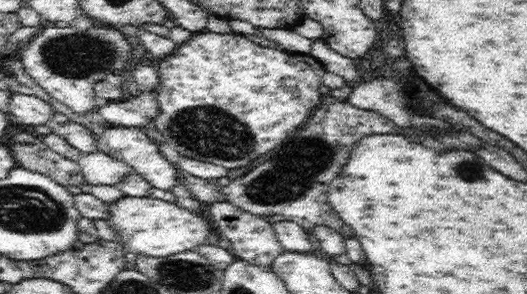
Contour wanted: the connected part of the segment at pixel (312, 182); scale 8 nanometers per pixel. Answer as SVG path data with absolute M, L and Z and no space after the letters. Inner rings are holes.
M330 94L323 95L321 98L320 106L318 106L312 116L308 118L307 122L304 124L304 128L302 128L300 132L296 132L296 138L294 138L294 134L292 134L292 136L290 136L290 138L286 140L286 144L282 146L282 150L280 150L280 154L278 154L278 160L276 160L276 158L272 158L272 160L270 160L272 168L268 168L268 164L261 164L260 166L262 166L262 168L260 168L260 166L258 168L252 168L252 170L244 174L243 176L232 179L227 186L222 188L222 192L226 195L226 200L228 202L238 206L238 208L244 209L246 212L262 215L265 218L274 216L274 214L282 214L282 216L284 216L284 220L298 223L304 230L307 230L310 234L312 234L314 226L318 226L318 224L324 224L326 226L329 226L330 228L333 228L336 232L346 234L346 232L342 232L346 224L344 224L344 222L340 220L340 217L337 216L337 212L330 206L330 203L328 202L328 190L330 188L330 184L334 181L334 178L338 178L338 174L340 174L340 172L342 172L342 168L346 166L346 162L348 162L350 152L352 152L352 149L354 148L356 143L360 142L360 140L362 140L365 136L371 134L392 134L397 132L398 130L399 128L396 126L396 123L392 122L392 120L390 120L389 118L382 116L379 112L373 110L362 110L352 105L352 103L348 102L348 100L337 100L336 98L334 98L334 96Z

